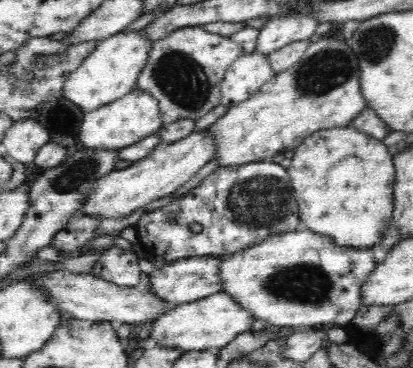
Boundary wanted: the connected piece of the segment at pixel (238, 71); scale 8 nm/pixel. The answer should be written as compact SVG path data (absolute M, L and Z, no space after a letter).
M256 53L236 58L225 72L221 84L221 104L228 109L245 102L276 72L266 55Z

